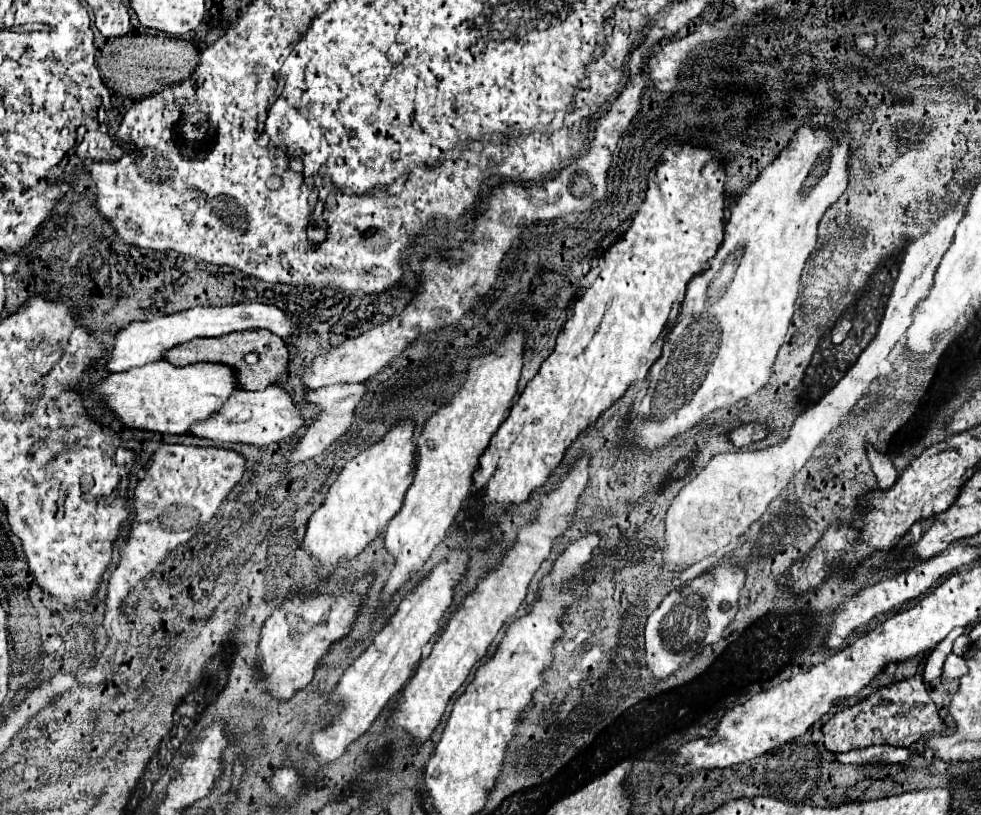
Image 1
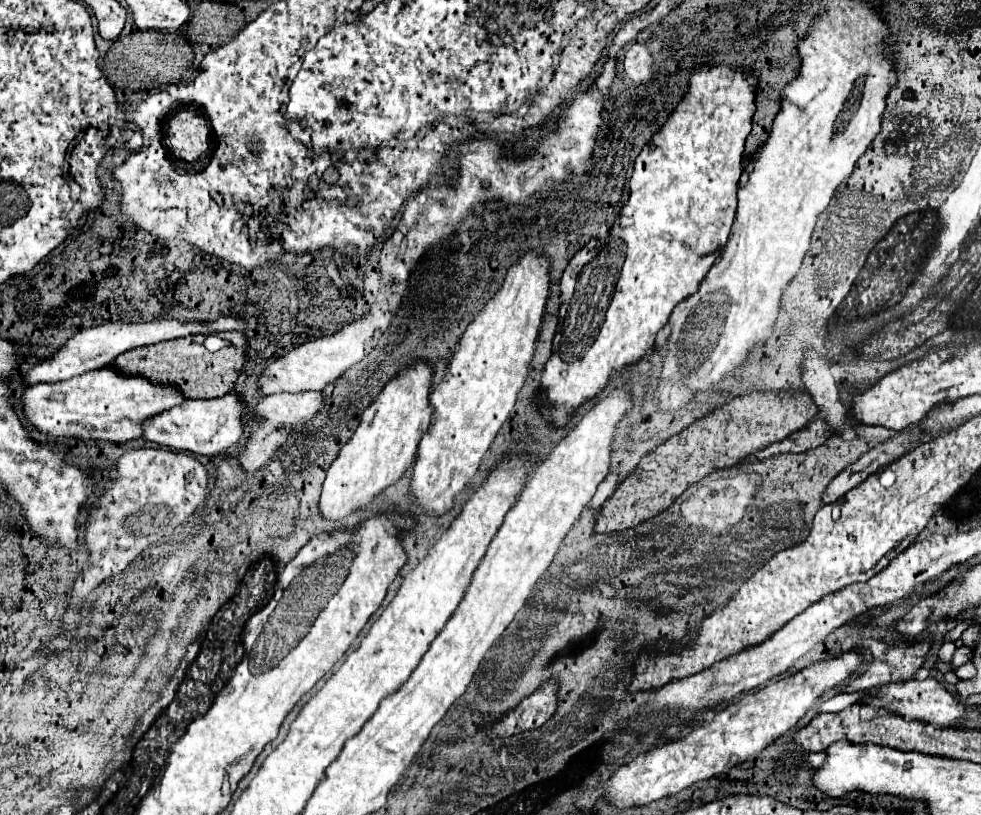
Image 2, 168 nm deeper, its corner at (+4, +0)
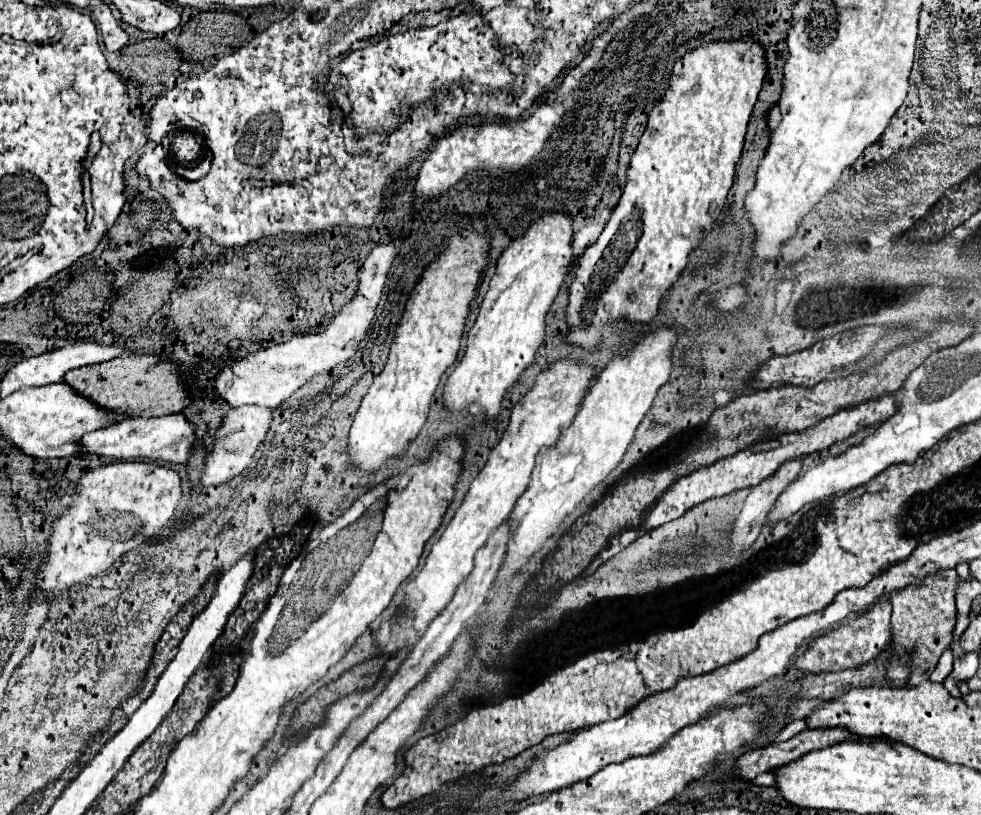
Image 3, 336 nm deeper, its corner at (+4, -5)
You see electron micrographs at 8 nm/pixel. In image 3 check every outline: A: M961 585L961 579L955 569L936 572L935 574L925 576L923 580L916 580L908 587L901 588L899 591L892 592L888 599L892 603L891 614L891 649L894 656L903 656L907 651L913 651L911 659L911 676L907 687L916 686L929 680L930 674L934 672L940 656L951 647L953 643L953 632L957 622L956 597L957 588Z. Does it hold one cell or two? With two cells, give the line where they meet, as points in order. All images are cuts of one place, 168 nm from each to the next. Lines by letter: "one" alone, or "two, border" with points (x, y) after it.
A: one

